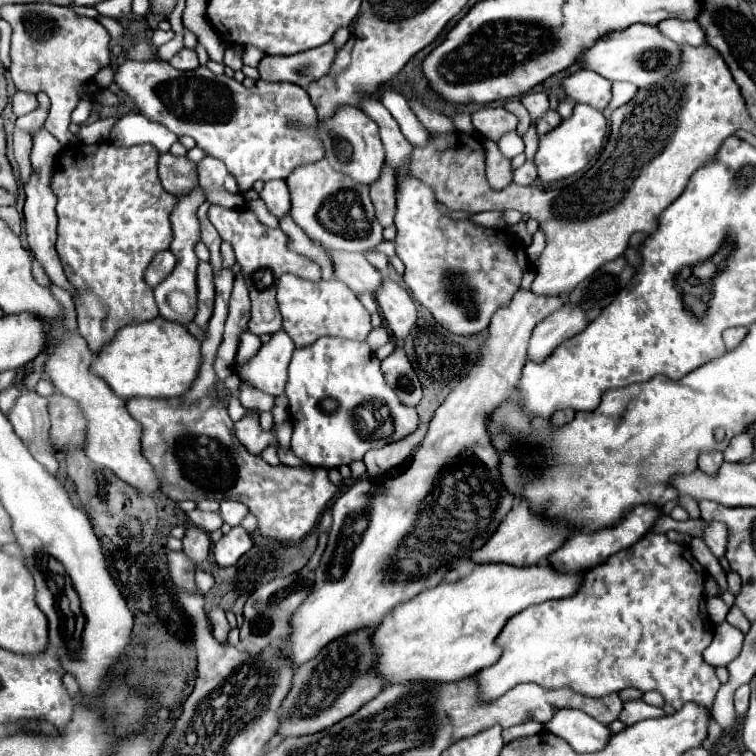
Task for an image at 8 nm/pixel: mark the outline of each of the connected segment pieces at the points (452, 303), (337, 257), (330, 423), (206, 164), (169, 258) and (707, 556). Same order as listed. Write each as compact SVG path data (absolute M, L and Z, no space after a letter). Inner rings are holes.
M362 97L362 101L358 103L360 109L374 119L380 125L380 139L384 143L384 151L386 151L386 161L400 171L400 179L398 179L398 211L396 211L396 255L402 259L406 271L404 271L404 281L410 287L414 299L424 305L434 319L446 327L448 331L456 333L456 335L476 335L480 331L484 331L490 325L492 315L510 305L510 299L514 297L514 293L520 289L520 279L522 273L528 269L528 255L526 255L526 247L520 239L516 239L508 229L488 229L488 227L480 227L474 225L470 221L456 221L450 219L446 215L442 215L436 209L436 199L434 199L434 191L424 185L422 181L414 179L412 175L406 173L406 165L412 153L412 145L406 141L406 137L402 135L396 119L390 115L390 111L374 97Z
M330 251L334 261L334 277L344 281L356 295L374 293L380 283L382 275L366 261L364 253L346 253L346 251Z
M322 337L310 347L296 349L288 365L286 395L290 401L290 417L294 427L292 451L308 465L338 469L340 465L362 459L370 449L404 439L404 435L412 435L420 423L416 409L402 405L394 391L386 385L380 371L380 361L366 341L358 343L340 337ZM372 399L380 399L390 409L394 433L388 439L364 441L356 431L356 407ZM326 401L336 403L334 411L326 409Z
M204 157L198 163L198 179L202 191L206 191L206 201L226 207L226 209L238 209L244 207L244 197L242 195L232 195L224 189L224 179L228 171L220 159L214 157Z
M170 251L158 253L154 257L154 261L150 263L150 267L146 269L146 283L150 287L156 287L160 281L164 281L176 267L176 257Z
M692 539L690 549L692 549L692 555L696 557L696 561L708 571L708 575L712 575L718 581L720 595L722 595L728 589L728 585L726 585L726 575L722 573L718 559L712 555L712 551L706 547L706 543L702 543L702 539Z

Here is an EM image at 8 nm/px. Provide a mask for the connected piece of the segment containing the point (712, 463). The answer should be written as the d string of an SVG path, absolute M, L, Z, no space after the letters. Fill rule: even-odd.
M706 451L702 457L698 457L698 467L708 475L714 475L722 463L724 455L720 451Z

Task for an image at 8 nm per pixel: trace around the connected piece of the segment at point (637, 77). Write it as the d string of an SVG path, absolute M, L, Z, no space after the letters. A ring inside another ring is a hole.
M636 23L626 31L608 33L600 41L596 41L596 45L590 47L580 61L586 65L586 69L596 71L608 81L630 81L638 87L652 87L656 83L662 83L666 75L672 75L672 71L678 71L680 55L682 47L672 39L666 39L666 35L662 35L656 25Z

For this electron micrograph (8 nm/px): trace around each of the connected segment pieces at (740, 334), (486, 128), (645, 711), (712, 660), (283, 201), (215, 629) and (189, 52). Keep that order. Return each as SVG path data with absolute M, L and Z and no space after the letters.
M732 327L732 329L726 329L724 331L724 343L726 343L726 349L734 349L744 337L746 337L748 329L746 327Z
M488 107L488 109L476 111L472 115L472 123L480 135L484 135L486 139L498 141L498 137L516 129L518 119L504 107Z
M642 699L638 701L626 701L624 703L624 709L620 713L620 721L624 725L634 725L642 719L652 719L652 717L662 717L664 711L660 707L652 707L648 703L644 703Z
M722 623L716 627L714 639L704 651L704 661L710 663L712 667L728 665L740 655L742 643L744 643L744 633L738 627L732 627L730 623Z
M274 179L274 181L266 181L264 189L260 191L260 197L264 199L266 207L270 209L270 213L278 219L290 215L290 193L286 187L286 181L282 179Z
M212 607L208 613L208 619L212 623L212 633L216 639L220 639L220 643L228 641L228 633L230 633L230 625L228 619L224 615L224 611L220 607Z
M180 49L170 61L168 61L174 69L180 69L180 71L192 71L198 67L198 55L194 49Z

